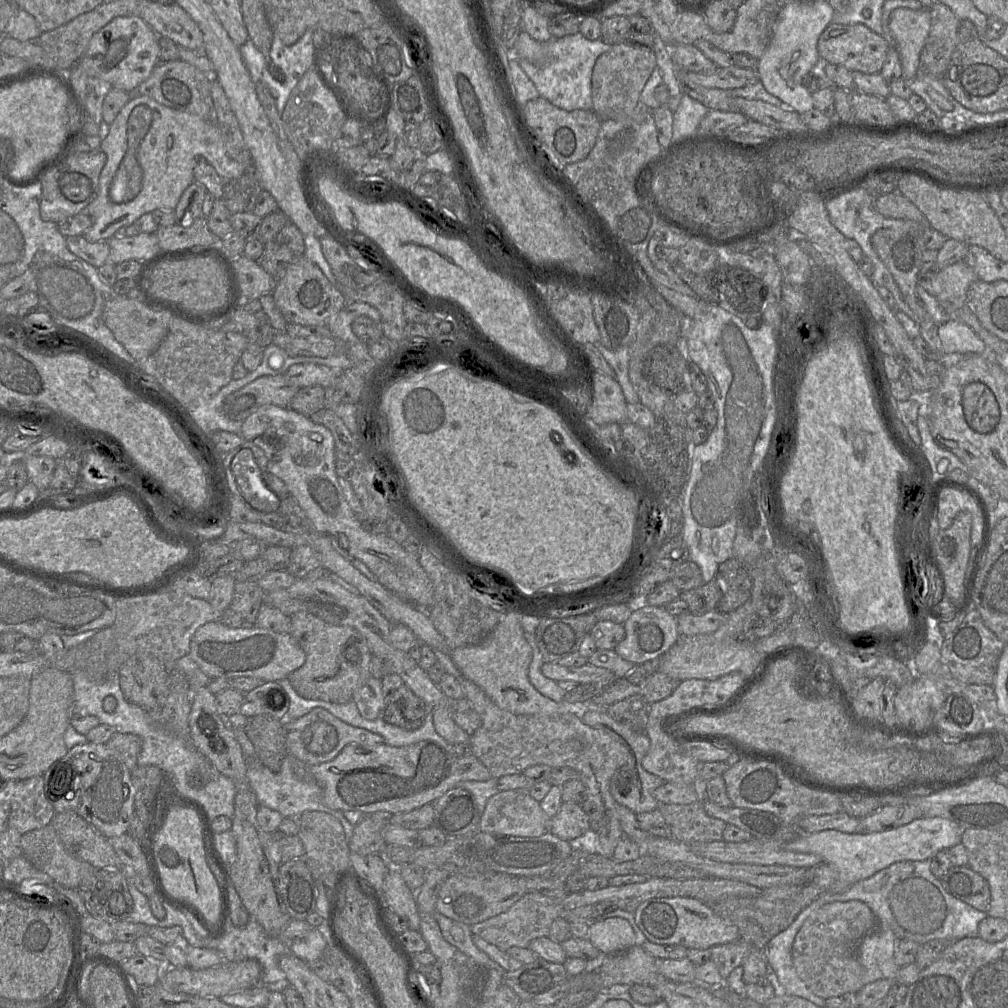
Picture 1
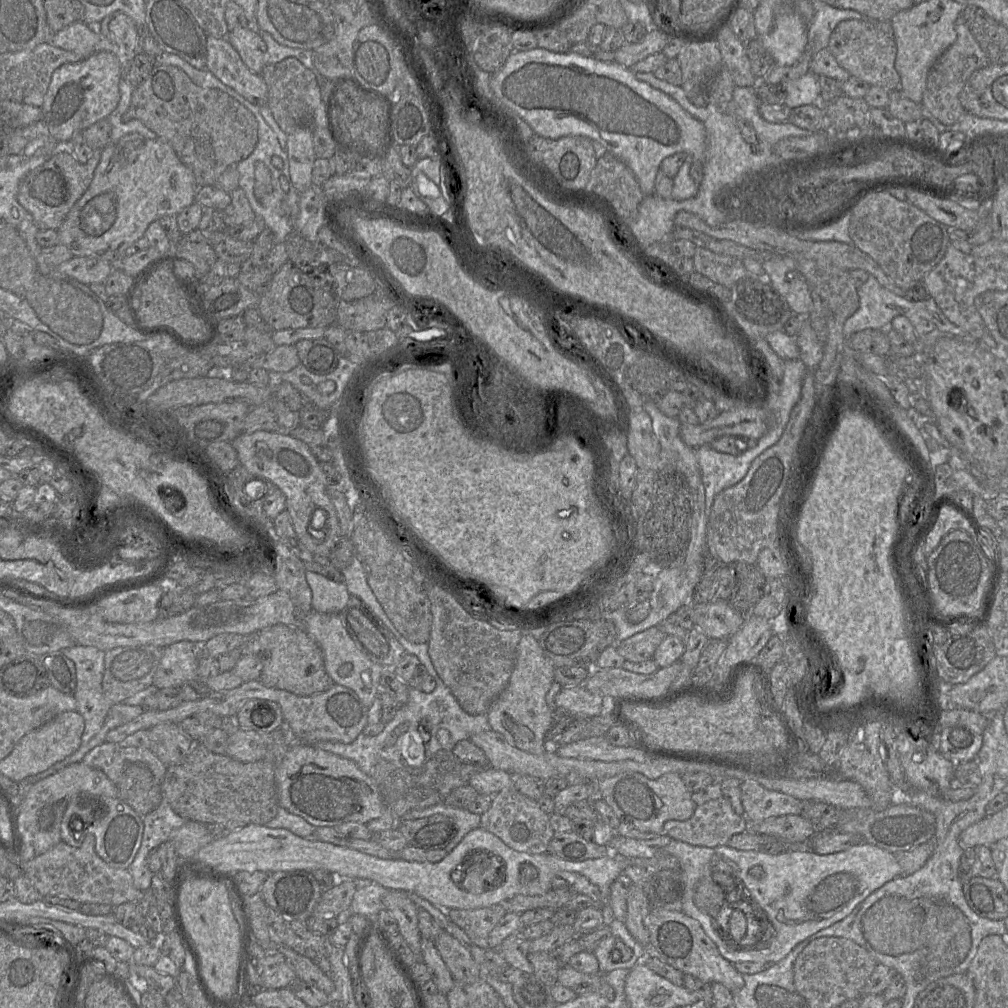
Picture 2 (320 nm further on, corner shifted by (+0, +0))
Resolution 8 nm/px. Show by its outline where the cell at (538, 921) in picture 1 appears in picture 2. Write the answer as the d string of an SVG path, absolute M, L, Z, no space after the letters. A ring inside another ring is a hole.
M496 904L489 907L477 909L451 909L447 912L450 921L460 927L471 941L482 949L489 949L488 936L500 919L507 913L504 904Z

